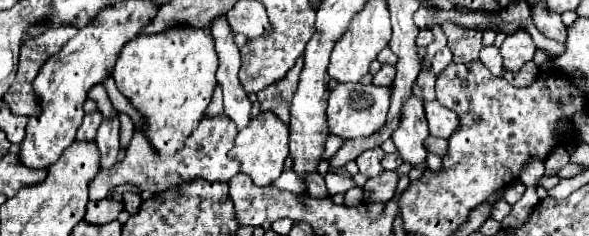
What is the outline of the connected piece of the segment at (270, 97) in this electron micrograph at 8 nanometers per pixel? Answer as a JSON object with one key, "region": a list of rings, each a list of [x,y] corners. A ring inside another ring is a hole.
{"region":[[[302,56],[298,58],[298,62],[294,64],[294,68],[290,68],[290,72],[286,74],[286,78],[282,78],[282,82],[274,82],[274,86],[268,86],[266,90],[260,90],[256,96],[262,104],[262,112],[272,110],[274,114],[278,114],[278,118],[282,122],[290,122],[290,102],[294,96],[294,90],[298,88],[298,76],[302,70]]]}

